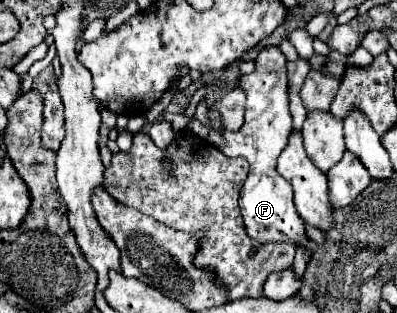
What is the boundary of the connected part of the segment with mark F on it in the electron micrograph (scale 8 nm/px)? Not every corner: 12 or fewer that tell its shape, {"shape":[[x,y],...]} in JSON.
{"shape":[[263,49],[245,123],[219,149],[245,157],[239,209],[259,243],[309,245],[277,157],[293,131],[287,59]]}

